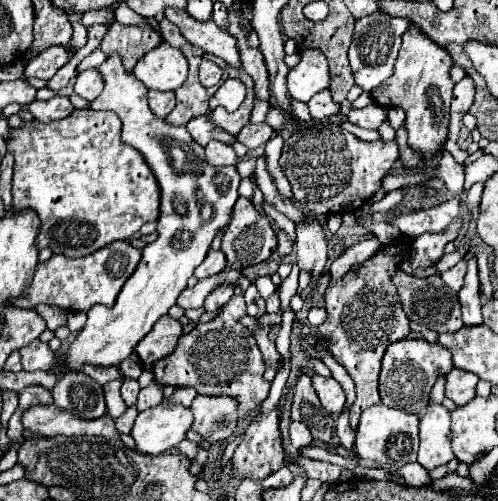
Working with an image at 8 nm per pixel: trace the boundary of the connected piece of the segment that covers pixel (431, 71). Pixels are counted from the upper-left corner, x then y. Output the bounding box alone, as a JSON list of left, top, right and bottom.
[371,25,453,163]

